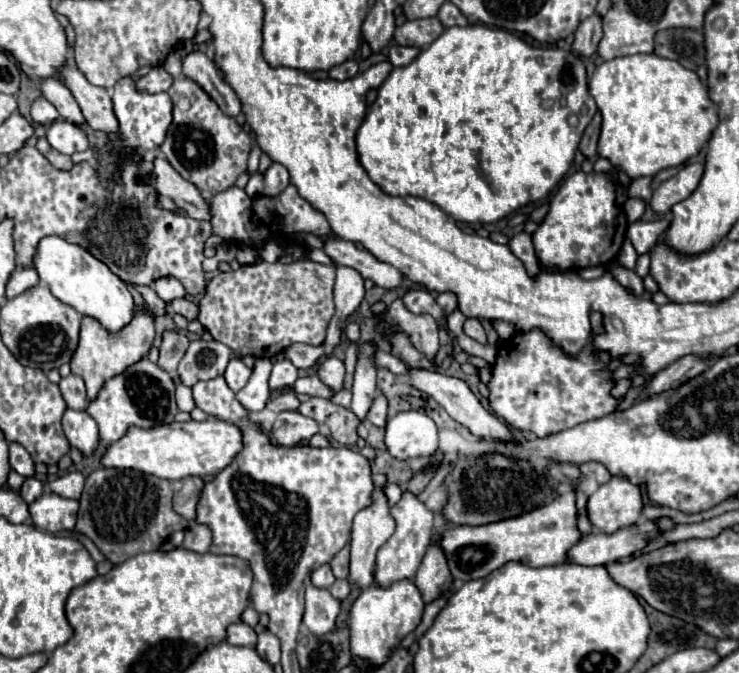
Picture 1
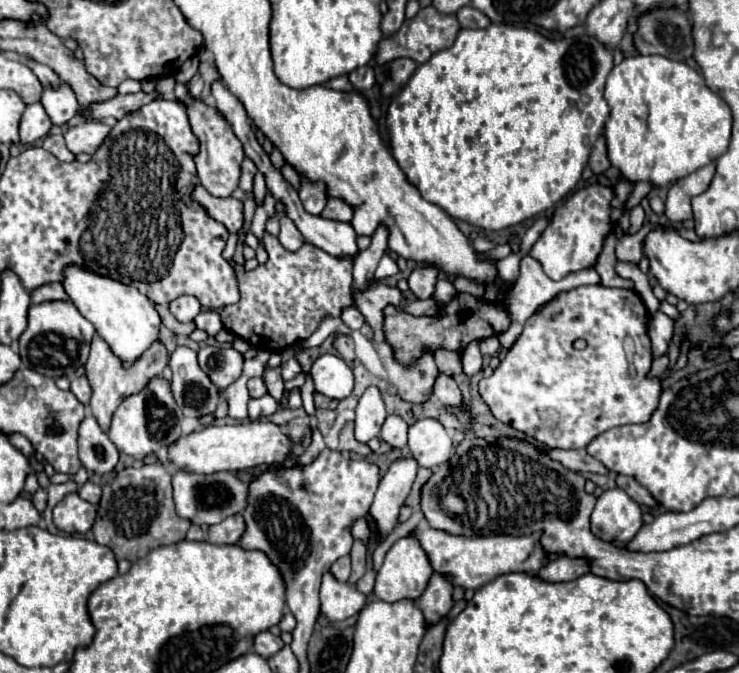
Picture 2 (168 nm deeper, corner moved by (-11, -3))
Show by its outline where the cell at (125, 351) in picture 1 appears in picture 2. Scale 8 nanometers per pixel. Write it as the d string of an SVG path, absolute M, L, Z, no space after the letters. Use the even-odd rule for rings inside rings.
M95 334L93 340L91 340L91 354L89 354L89 360L85 362L85 376L93 388L93 398L91 398L91 412L93 416L97 418L99 426L107 432L109 430L109 422L111 422L111 416L115 412L115 408L129 396L129 394L135 394L135 392L141 392L147 382L155 376L159 376L163 372L163 368L167 366L167 360L169 360L169 354L163 346L161 340L155 340L155 344L151 344L151 348L147 348L147 352L143 352L143 356L139 356L139 360L135 360L135 364L131 368L123 368L123 362L111 352L109 344L99 336Z

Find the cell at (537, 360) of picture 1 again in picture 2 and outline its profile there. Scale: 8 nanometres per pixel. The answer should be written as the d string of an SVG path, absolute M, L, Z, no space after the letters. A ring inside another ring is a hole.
M597 284L597 286L579 286L579 288L573 288L569 292L563 292L555 300L551 300L539 314L531 316L525 322L525 328L523 328L521 336L509 348L505 360L495 368L493 376L491 378L483 378L479 382L479 394L485 400L485 404L491 408L491 412L495 414L497 420L501 420L503 424L523 432L525 436L529 436L537 444L543 444L543 446L549 446L549 448L565 448L565 450L585 448L595 436L599 436L601 432L605 432L605 430L609 430L613 426L623 426L623 424L635 424L635 422L649 420L651 412L657 408L659 394L661 394L661 382L659 382L659 378L651 378L649 380L645 376L649 372L649 368L651 368L651 362L653 362L653 358L651 358L651 342L649 342L649 336L647 336L647 322L649 322L649 312L647 312L643 300L639 298L639 294L635 290L605 288L605 286ZM579 338L583 338L587 342L585 350L573 348L573 342L579 340Z

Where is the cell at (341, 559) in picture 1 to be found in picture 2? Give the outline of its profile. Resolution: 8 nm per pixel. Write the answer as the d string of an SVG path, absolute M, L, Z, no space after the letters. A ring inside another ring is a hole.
M355 540L353 542L353 550L351 550L351 576L349 582L355 584L367 570L367 546L363 544L363 540Z

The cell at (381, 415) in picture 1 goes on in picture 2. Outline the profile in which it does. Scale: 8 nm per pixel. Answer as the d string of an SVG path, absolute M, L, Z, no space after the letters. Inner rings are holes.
M395 414L387 416L387 420L381 428L381 440L391 448L401 450L407 444L407 422Z

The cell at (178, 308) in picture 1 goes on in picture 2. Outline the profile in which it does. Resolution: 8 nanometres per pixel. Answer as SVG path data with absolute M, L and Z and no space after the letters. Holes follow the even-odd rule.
M201 310L197 316L195 316L195 326L199 330L205 330L209 336L215 336L223 324L221 324L221 318L215 310Z

